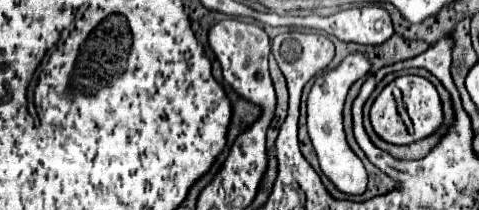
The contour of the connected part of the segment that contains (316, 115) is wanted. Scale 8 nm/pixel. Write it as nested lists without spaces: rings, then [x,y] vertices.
[[[349,54],[339,68],[319,76],[309,92],[307,98],[307,128],[313,142],[313,148],[317,152],[319,164],[323,174],[345,194],[363,194],[367,188],[367,172],[363,168],[363,162],[355,156],[355,152],[349,148],[345,140],[343,130],[343,102],[347,96],[347,90],[355,80],[365,76],[369,72],[371,64],[361,54]]]

